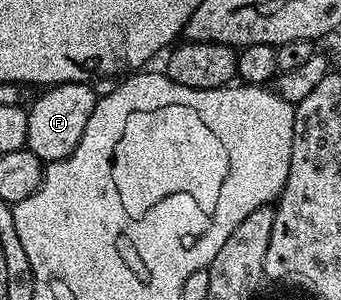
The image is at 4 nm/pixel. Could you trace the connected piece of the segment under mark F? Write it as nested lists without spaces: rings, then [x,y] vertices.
[[[63,82],[61,86],[49,86],[33,100],[32,106],[27,107],[28,123],[26,124],[26,140],[28,141],[27,149],[34,152],[34,156],[38,156],[40,161],[47,164],[49,162],[57,162],[66,156],[70,156],[70,152],[74,152],[74,148],[78,148],[78,140],[82,140],[82,132],[86,132],[86,124],[90,120],[90,112],[94,112],[97,91],[92,91],[93,87],[87,82]]]

